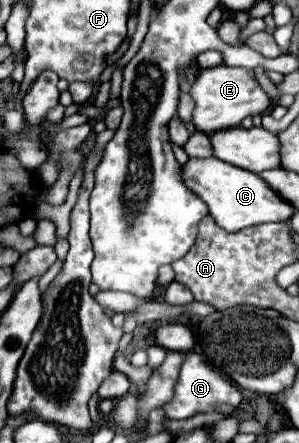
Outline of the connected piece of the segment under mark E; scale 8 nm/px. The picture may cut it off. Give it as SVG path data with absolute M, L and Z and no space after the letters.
M227 65L201 69L195 83L191 85L191 97L195 101L193 125L197 127L197 131L203 131L207 135L219 129L239 127L247 115L261 115L271 105L267 93L259 87L251 71Z

